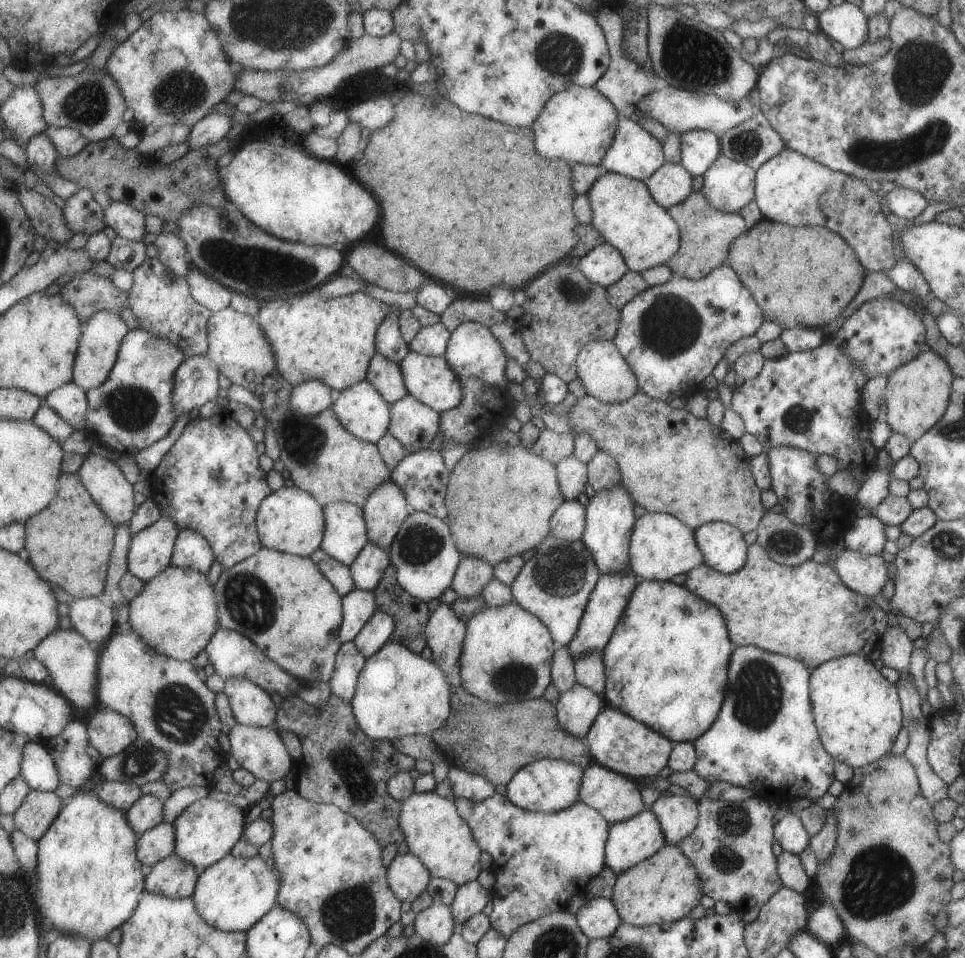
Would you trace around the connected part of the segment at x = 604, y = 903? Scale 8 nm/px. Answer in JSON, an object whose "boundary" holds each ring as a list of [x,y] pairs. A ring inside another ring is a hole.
{"boundary":[[[603,897],[587,898],[575,913],[575,920],[588,940],[607,938],[622,923],[613,901]]]}

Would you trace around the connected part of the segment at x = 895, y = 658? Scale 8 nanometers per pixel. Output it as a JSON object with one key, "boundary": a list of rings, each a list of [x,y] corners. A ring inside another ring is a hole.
{"boundary":[[[898,624],[895,627],[887,627],[882,634],[880,648],[880,659],[883,666],[889,666],[899,673],[907,671],[911,650],[913,650],[912,642]]]}

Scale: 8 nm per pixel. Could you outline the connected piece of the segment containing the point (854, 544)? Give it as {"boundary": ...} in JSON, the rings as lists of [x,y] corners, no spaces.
{"boundary":[[[873,513],[862,518],[857,517],[843,534],[844,548],[862,555],[879,555],[886,541],[883,526]]]}

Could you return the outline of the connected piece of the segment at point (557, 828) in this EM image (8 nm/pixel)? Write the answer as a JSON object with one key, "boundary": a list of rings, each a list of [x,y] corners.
{"boundary":[[[493,793],[491,798],[486,798],[483,802],[478,803],[472,803],[465,799],[454,798],[453,800],[459,816],[467,823],[469,830],[471,830],[471,835],[473,836],[473,840],[477,842],[477,846],[479,846],[481,851],[485,851],[491,857],[492,863],[489,870],[493,874],[493,877],[495,877],[495,884],[493,884],[491,889],[492,899],[490,901],[493,906],[493,911],[489,914],[488,918],[490,921],[490,928],[497,930],[497,933],[501,934],[501,936],[505,936],[505,939],[513,933],[513,930],[516,930],[523,924],[527,924],[527,922],[532,922],[541,916],[546,916],[547,914],[551,914],[551,912],[557,912],[557,910],[560,909],[566,910],[569,898],[583,894],[587,882],[594,876],[597,876],[599,871],[604,867],[604,846],[608,835],[608,822],[597,810],[587,806],[585,803],[577,801],[569,808],[545,814],[544,812],[523,810],[515,806],[512,802],[509,802],[506,796],[501,796],[501,794],[497,793]]]}

